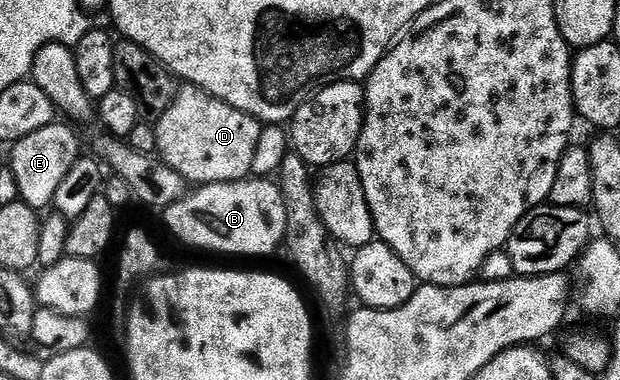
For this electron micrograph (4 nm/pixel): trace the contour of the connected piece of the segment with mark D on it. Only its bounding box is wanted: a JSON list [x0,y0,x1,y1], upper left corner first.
[154,85,262,184]

